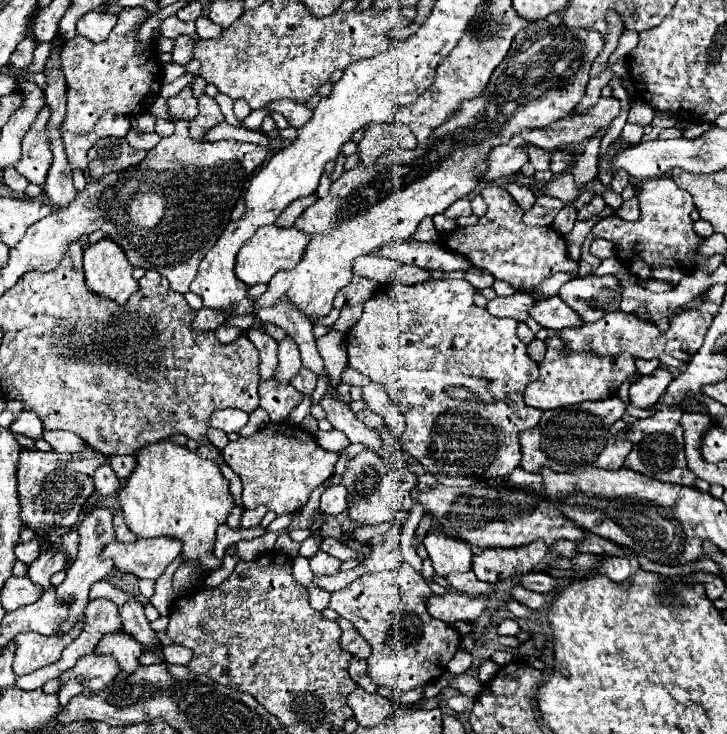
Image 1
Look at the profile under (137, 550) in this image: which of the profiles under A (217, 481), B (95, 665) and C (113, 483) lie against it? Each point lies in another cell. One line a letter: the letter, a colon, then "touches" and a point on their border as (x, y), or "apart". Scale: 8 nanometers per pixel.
A: touches (167, 537)
B: apart
C: apart

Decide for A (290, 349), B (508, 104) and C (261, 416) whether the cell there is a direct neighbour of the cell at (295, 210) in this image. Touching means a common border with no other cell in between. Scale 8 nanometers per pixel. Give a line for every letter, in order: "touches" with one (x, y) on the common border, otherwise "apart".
A: apart
B: touches (303, 211)
C: apart

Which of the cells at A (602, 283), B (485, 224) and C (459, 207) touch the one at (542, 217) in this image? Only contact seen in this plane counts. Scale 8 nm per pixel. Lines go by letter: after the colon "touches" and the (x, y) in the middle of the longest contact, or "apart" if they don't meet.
A: apart
B: touches (534, 225)
C: apart

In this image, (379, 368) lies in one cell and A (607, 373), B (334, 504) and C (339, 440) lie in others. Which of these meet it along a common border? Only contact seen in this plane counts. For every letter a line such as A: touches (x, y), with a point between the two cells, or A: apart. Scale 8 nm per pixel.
A: touches (527, 386)
B: apart
C: apart

